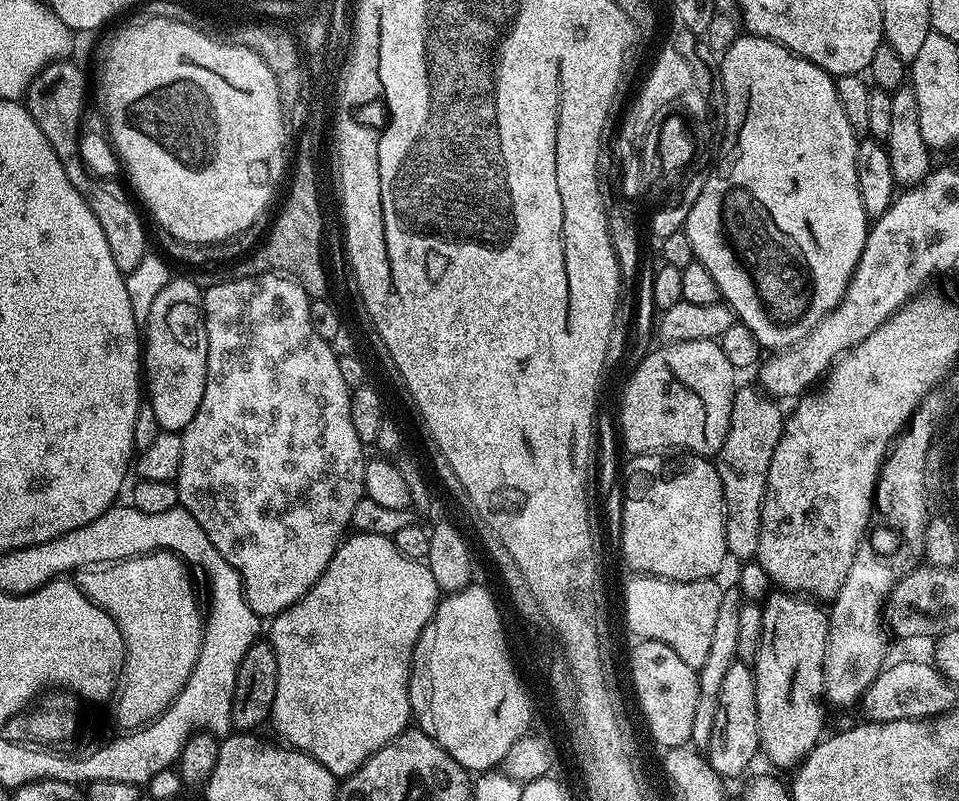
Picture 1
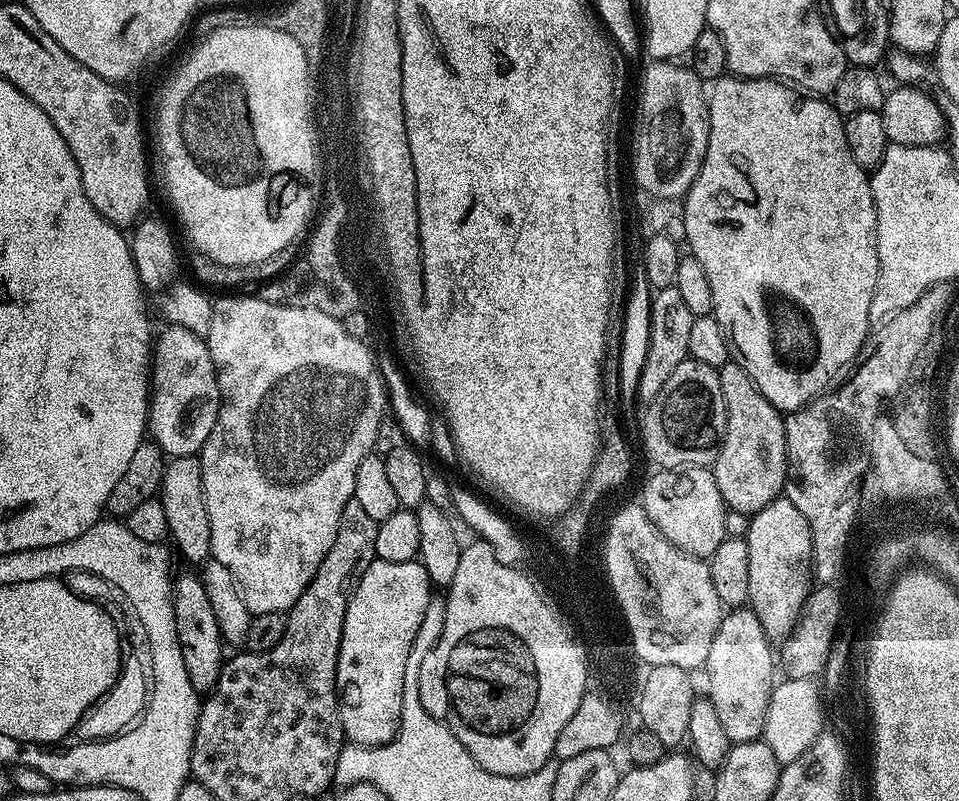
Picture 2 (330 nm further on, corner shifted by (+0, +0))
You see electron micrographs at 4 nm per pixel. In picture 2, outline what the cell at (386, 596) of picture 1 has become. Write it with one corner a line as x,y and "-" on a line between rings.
376,559
362,574
358,586
346,606
342,638
336,667
336,701
340,703
340,717
345,737
361,748
378,748
395,738
400,731
404,689
408,678
410,646
418,634
422,614
426,614
428,600
434,594
434,584
419,559
410,562
386,562

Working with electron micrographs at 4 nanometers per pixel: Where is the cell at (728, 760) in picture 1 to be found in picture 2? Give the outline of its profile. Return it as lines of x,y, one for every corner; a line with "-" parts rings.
751,607
734,608
721,615
714,642
710,642
706,665
706,698
714,706
722,727
726,729
726,738
730,738
733,744
763,737
766,710
770,706
770,694
774,687
771,647
773,645
762,630
762,624
752,613

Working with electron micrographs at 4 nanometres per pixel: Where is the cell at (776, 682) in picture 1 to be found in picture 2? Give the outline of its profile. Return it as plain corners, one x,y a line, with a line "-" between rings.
786,498
770,502
748,521
746,537
750,546
750,590
748,604
752,613
762,624
762,630
769,641
783,642
794,630
796,621
800,619
800,611
808,600
808,594
814,587
814,569
812,567
812,535
806,518
798,511
798,506

